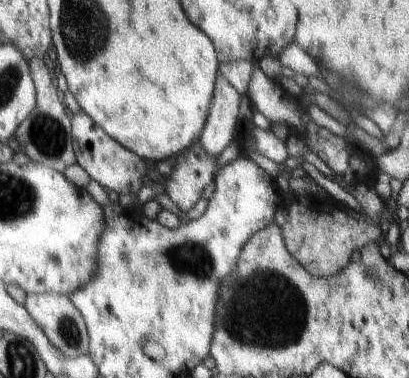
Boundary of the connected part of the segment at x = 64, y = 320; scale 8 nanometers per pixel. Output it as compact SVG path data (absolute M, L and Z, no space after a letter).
M56 293L26 294L24 306L33 321L43 330L51 345L57 347L57 351L61 351L65 357L75 359L89 353L90 339L86 323L69 296Z

